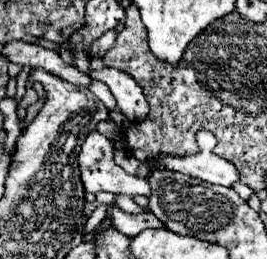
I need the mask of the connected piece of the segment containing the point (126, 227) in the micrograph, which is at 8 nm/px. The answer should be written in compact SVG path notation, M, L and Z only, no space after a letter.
M110 206L108 216L112 218L116 230L126 234L128 238L134 238L138 232L144 232L148 228L162 228L164 226L152 212L142 212L142 214L132 216L132 214L122 212L118 206Z

